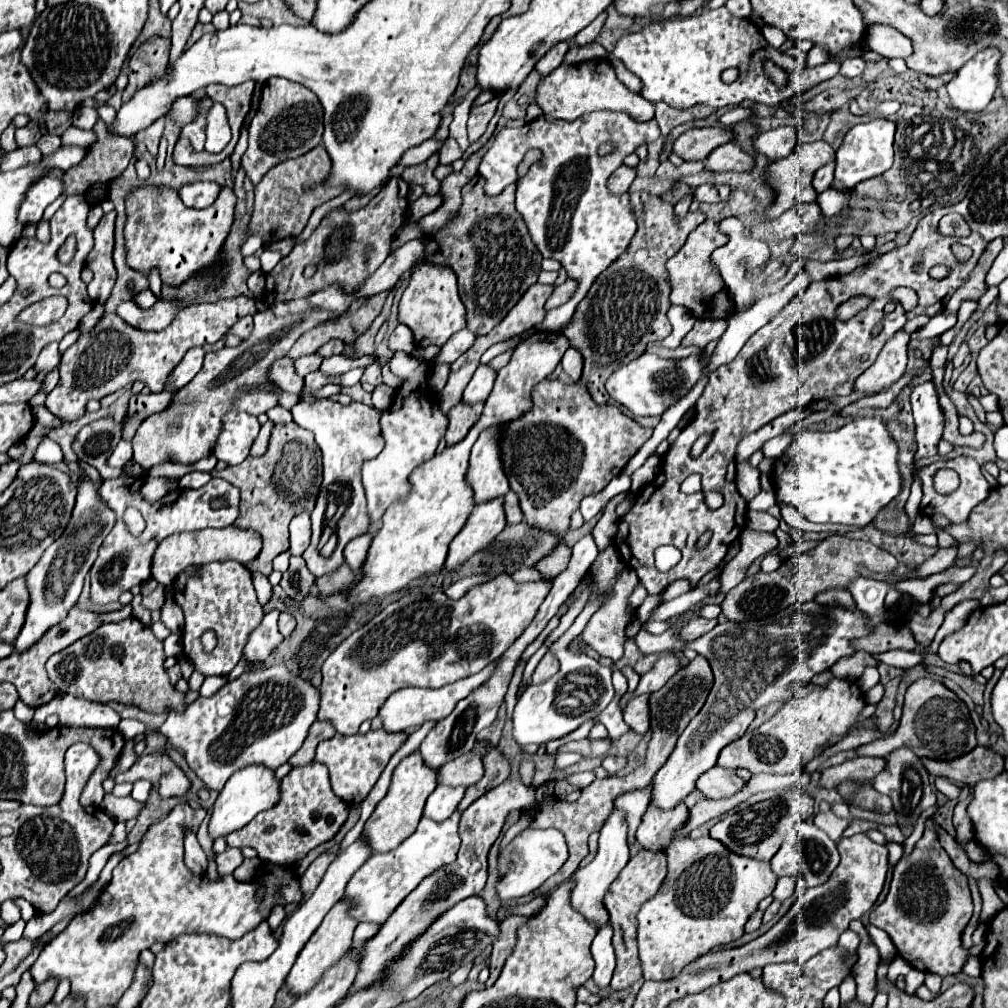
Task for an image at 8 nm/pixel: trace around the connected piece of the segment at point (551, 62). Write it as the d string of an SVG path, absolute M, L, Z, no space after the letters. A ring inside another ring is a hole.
M559 41L555 43L535 65L535 69L541 73L541 75L549 75L549 71L553 71L555 67L559 67L563 63L563 57L569 49L569 43L567 41Z

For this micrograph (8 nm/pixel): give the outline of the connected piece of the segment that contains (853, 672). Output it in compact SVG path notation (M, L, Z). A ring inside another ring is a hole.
M855 651L853 655L839 659L831 667L831 673L833 673L833 677L839 677L839 679L855 679L855 677L861 677L863 669L869 667L869 665L875 667L877 661L865 651Z

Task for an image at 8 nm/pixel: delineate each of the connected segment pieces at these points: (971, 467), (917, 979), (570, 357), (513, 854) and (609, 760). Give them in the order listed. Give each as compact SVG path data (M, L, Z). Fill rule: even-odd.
M957 457L957 459L949 459L949 461L935 461L931 465L925 465L925 467L915 467L915 477L923 483L923 501L921 501L921 511L925 515L929 515L929 507L933 509L933 513L939 513L939 515L945 515L951 523L961 523L967 519L969 511L981 501L985 499L985 495L989 493L989 483L985 481L983 473L981 473L981 467L971 459L971 457ZM943 467L949 467L953 471L957 471L961 483L957 487L957 491L949 493L949 495L939 495L935 489L933 489L933 475L937 469L943 469Z
M913 969L911 973L907 973L907 975L905 975L905 981L907 981L907 989L905 989L905 991L913 995L915 989L923 983L923 979L925 979L925 973L921 973L921 971L917 971L917 969Z
M571 347L565 351L563 359L561 359L561 367L563 371L573 379L573 381L579 381L581 373L583 373L583 355L579 349Z
M525 829L521 831L499 855L499 883L497 893L501 901L513 901L517 897L533 893L543 881L547 881L567 859L565 837L557 829Z
M607 755L601 763L601 767L609 773L609 775L617 775L623 767L627 765L627 759L625 757L619 757L619 755Z

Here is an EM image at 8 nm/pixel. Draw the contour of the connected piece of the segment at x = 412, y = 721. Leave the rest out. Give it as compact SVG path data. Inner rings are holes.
M500 658L492 663L489 663L489 667L485 667L483 671L471 675L471 677L465 677L457 683L451 683L451 685L445 685L441 689L423 689L423 687L409 687L409 689L399 689L395 691L387 701L385 705L379 709L379 719L383 721L383 729L387 733L399 733L399 731L407 731L407 729L415 729L415 727L421 727L425 721L441 721L445 719L453 707L457 705L457 701L465 699L477 685L481 685L487 677L491 677L491 673L497 669L497 664Z

